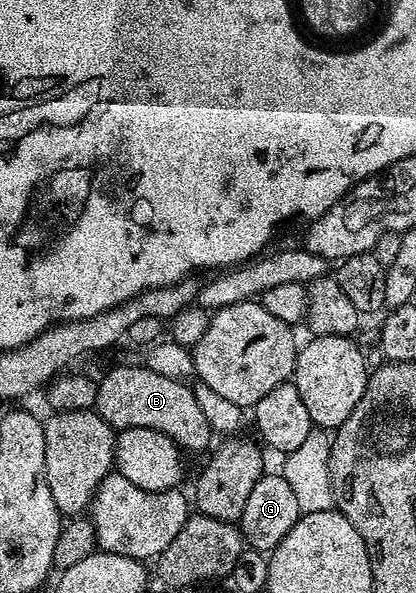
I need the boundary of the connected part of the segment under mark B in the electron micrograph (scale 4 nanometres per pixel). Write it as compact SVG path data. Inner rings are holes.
M141 364L118 365L98 381L94 409L115 431L148 427L171 437L183 450L211 448L212 430L185 380L168 379ZM139 365L139 366L138 366ZM210 445L210 446L209 446Z

